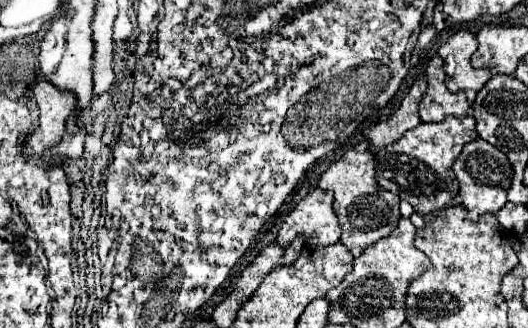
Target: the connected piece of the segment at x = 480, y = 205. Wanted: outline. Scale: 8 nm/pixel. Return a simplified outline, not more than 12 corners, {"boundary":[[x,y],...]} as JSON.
{"boundary":[[466,144],[452,170],[472,222],[506,204],[508,158]]}

